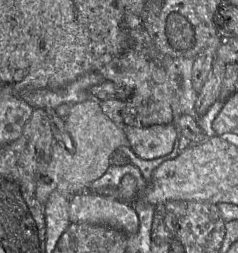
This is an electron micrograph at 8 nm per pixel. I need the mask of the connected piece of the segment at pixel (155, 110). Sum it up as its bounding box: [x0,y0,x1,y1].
[98,48,181,127]

